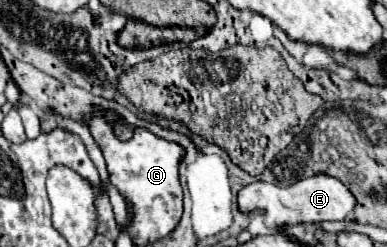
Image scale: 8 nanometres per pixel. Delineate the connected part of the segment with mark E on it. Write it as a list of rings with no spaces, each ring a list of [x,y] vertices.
[[[312,176],[306,180],[298,180],[296,184],[286,188],[278,188],[268,182],[254,182],[238,192],[238,210],[242,214],[252,214],[260,210],[268,228],[284,228],[290,224],[346,220],[354,210],[354,196],[350,196],[348,188],[332,176]]]

